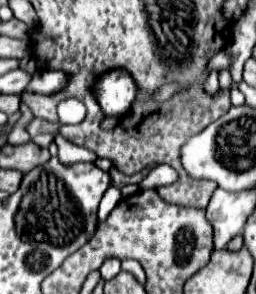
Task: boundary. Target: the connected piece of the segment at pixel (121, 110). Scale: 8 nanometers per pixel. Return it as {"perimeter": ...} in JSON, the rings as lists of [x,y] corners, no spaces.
{"perimeter":[[[116,69],[114,73],[104,73],[96,83],[96,95],[102,111],[108,117],[124,117],[132,105],[132,97],[136,97],[136,85],[130,81],[128,73]]]}

